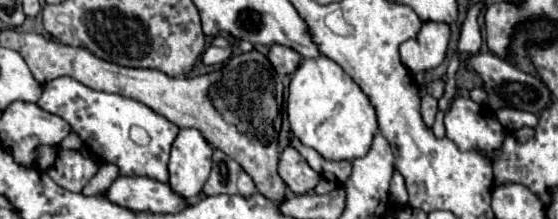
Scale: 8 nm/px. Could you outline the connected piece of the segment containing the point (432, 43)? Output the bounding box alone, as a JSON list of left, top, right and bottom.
[399,22,451,72]

